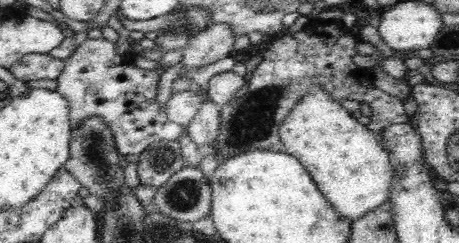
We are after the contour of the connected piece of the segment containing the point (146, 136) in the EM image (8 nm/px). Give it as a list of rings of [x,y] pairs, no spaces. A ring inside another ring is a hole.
[[[103,38],[85,39],[74,48],[73,54],[65,61],[64,70],[56,79],[58,83],[56,91],[60,92],[69,103],[71,128],[78,127],[84,118],[90,116],[103,119],[105,125],[113,131],[117,151],[119,151],[119,156],[123,158],[130,154],[139,155],[149,144],[160,140],[176,141],[185,133],[186,127],[171,122],[166,111],[159,108],[161,104],[156,101],[156,92],[160,76],[157,75],[157,70],[142,65],[131,52],[125,53],[123,56],[119,55],[115,44],[116,42]]]

